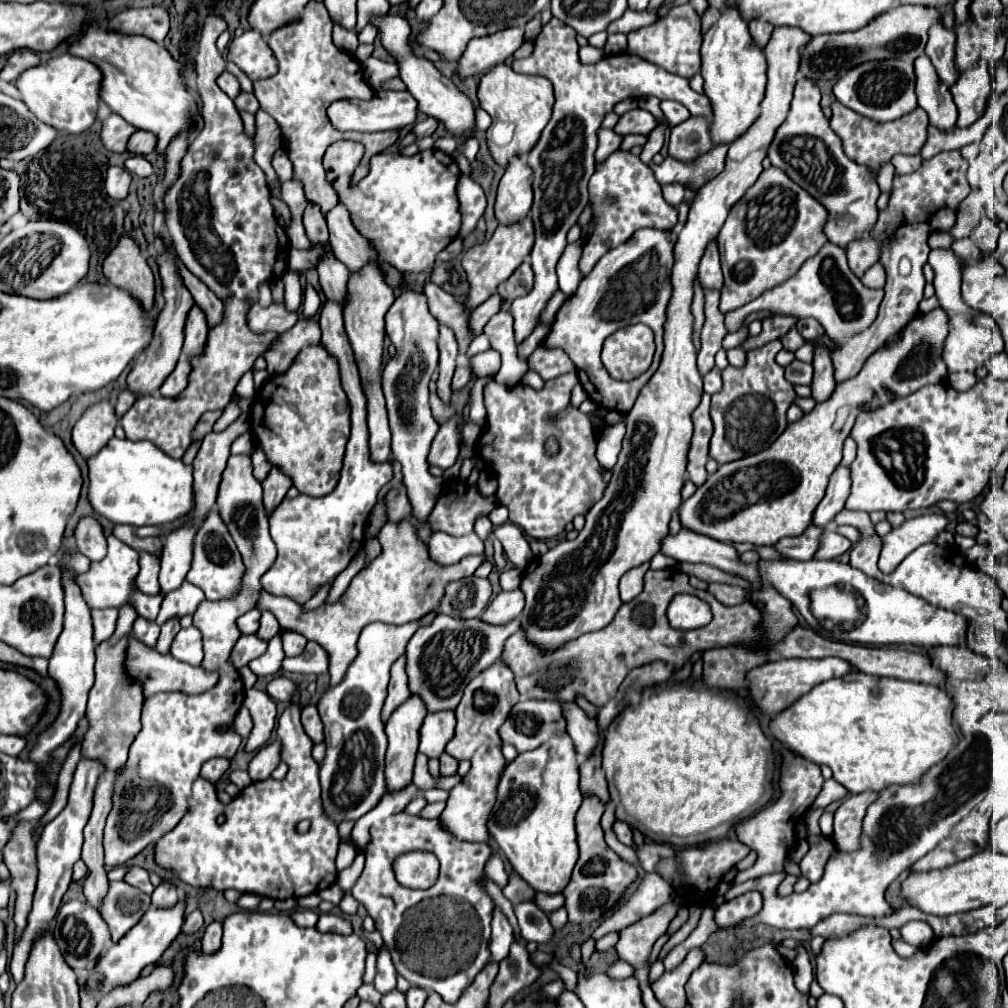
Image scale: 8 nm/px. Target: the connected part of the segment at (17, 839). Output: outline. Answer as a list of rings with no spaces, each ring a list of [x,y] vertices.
[[[15,822],[9,842],[3,846],[1,854],[11,872],[11,888],[17,892],[15,914],[13,920],[17,924],[17,938],[21,936],[27,914],[31,910],[33,890],[37,884],[37,854],[35,842],[31,838],[31,824],[29,822]]]

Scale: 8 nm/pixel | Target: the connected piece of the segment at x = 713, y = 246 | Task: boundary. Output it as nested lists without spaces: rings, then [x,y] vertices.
[[[711,240],[707,244],[705,254],[703,254],[701,262],[699,262],[699,282],[701,282],[703,288],[715,288],[715,290],[721,290],[721,286],[723,286],[717,240]]]

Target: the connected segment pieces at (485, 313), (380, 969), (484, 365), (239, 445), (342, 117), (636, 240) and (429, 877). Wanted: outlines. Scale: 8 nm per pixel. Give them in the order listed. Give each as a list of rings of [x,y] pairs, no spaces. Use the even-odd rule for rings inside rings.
[[[495,294],[495,296],[491,296],[489,300],[485,300],[481,306],[477,306],[477,308],[469,314],[469,330],[471,330],[473,334],[481,334],[481,328],[485,326],[485,322],[487,322],[493,314],[497,314],[501,302],[503,302],[501,296]]]
[[[385,946],[377,952],[377,976],[375,976],[375,990],[381,994],[387,994],[391,990],[395,990],[395,978],[397,978],[397,970],[391,962],[389,952],[385,950]]]
[[[487,350],[487,352],[481,352],[481,354],[473,356],[471,366],[473,366],[473,374],[477,378],[481,378],[483,374],[497,374],[497,370],[501,366],[501,360],[499,360],[497,350]]]
[[[241,434],[231,444],[231,454],[251,454],[255,448],[255,440],[251,434]]]
[[[377,92],[369,102],[365,100],[337,100],[327,108],[329,120],[337,130],[357,130],[357,132],[379,132],[379,130],[399,130],[415,122],[417,100],[407,92]]]
[[[637,230],[627,242],[607,252],[601,262],[581,280],[577,292],[565,300],[561,310],[551,324],[547,338],[541,342],[545,348],[561,348],[577,368],[577,376],[587,396],[605,410],[627,414],[639,390],[655,374],[663,354],[663,324],[667,320],[667,304],[671,298],[671,268],[675,264],[675,242],[673,230]],[[629,324],[645,324],[653,330],[657,352],[651,368],[631,382],[619,382],[609,376],[601,362],[603,338]]]
[[[426,851],[402,854],[394,861],[395,878],[407,888],[429,888],[435,884],[439,874],[437,857]]]

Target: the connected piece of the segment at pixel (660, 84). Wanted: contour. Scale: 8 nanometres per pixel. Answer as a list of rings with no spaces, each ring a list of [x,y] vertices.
[[[551,18],[549,24],[543,26],[541,34],[535,38],[535,48],[531,52],[531,56],[521,58],[521,60],[513,60],[511,68],[521,72],[521,74],[537,74],[537,76],[545,76],[553,82],[555,86],[555,106],[553,106],[553,116],[549,120],[549,124],[545,126],[541,140],[537,142],[537,146],[529,152],[527,156],[527,164],[533,170],[533,206],[531,206],[531,218],[535,224],[535,244],[531,250],[531,268],[535,274],[535,284],[533,290],[511,302],[511,314],[515,320],[515,340],[523,342],[523,338],[529,336],[529,330],[535,328],[537,318],[541,314],[541,310],[545,308],[545,302],[551,298],[553,290],[557,290],[557,274],[555,274],[555,266],[557,260],[561,258],[563,250],[565,250],[565,236],[569,232],[569,228],[577,222],[579,214],[583,212],[583,208],[589,202],[589,194],[587,194],[587,182],[595,170],[595,148],[597,148],[597,130],[605,118],[605,114],[613,112],[613,106],[625,98],[639,98],[639,96],[655,96],[659,100],[677,100],[681,102],[691,116],[709,116],[709,98],[703,98],[703,94],[697,94],[695,90],[691,90],[689,80],[677,74],[667,72],[665,68],[651,64],[635,54],[623,52],[623,54],[615,54],[615,56],[603,56],[601,62],[597,64],[583,64],[577,56],[577,33],[567,26],[565,22]]]

